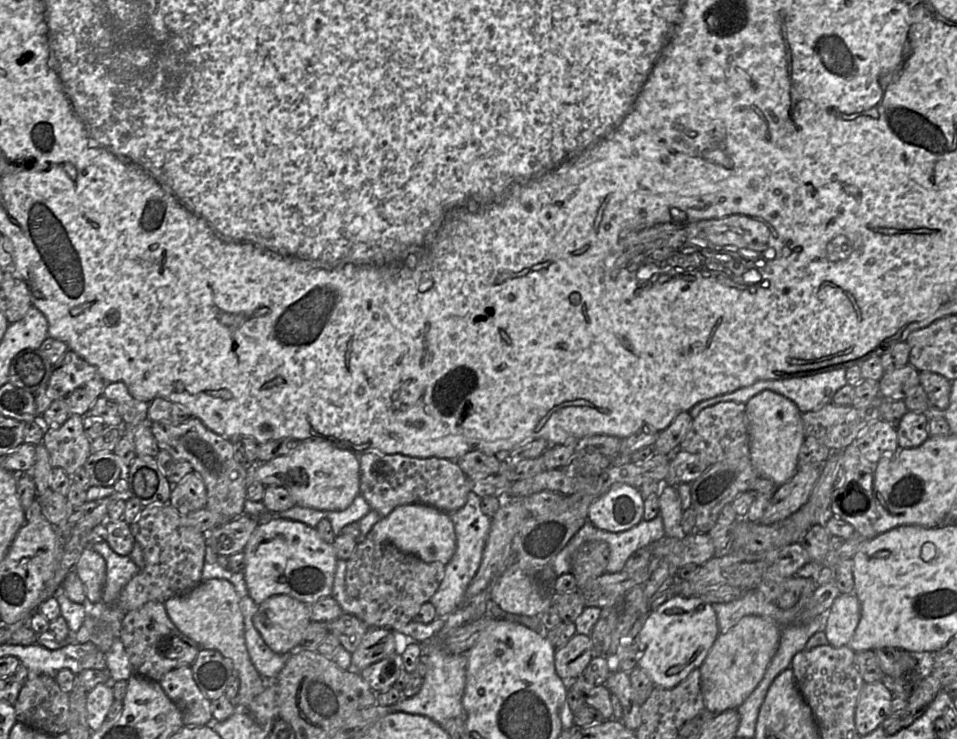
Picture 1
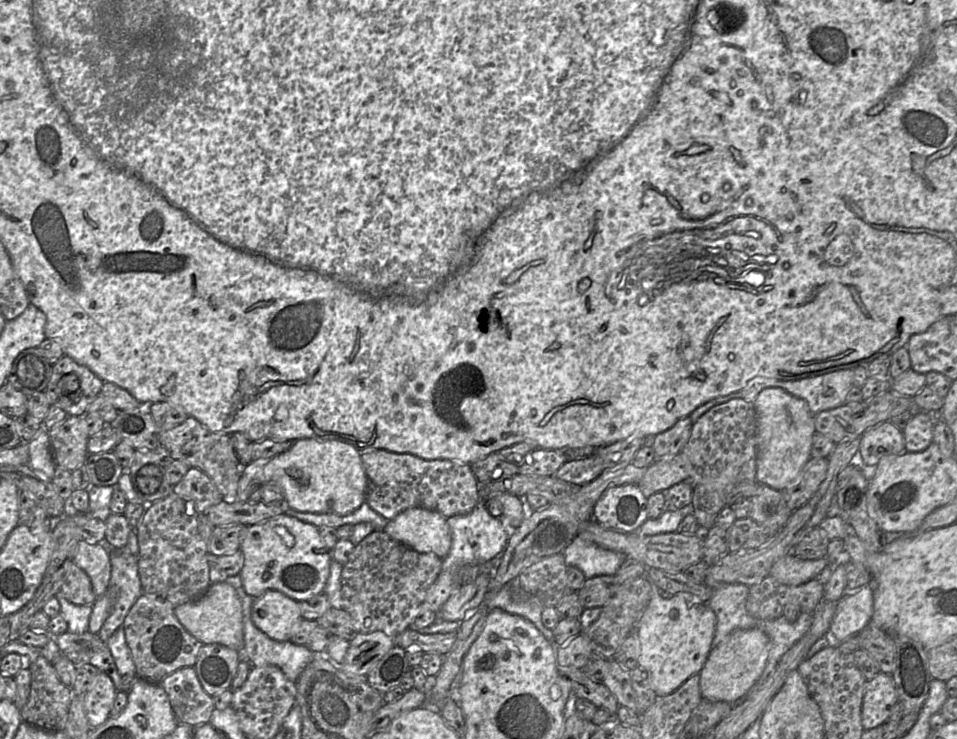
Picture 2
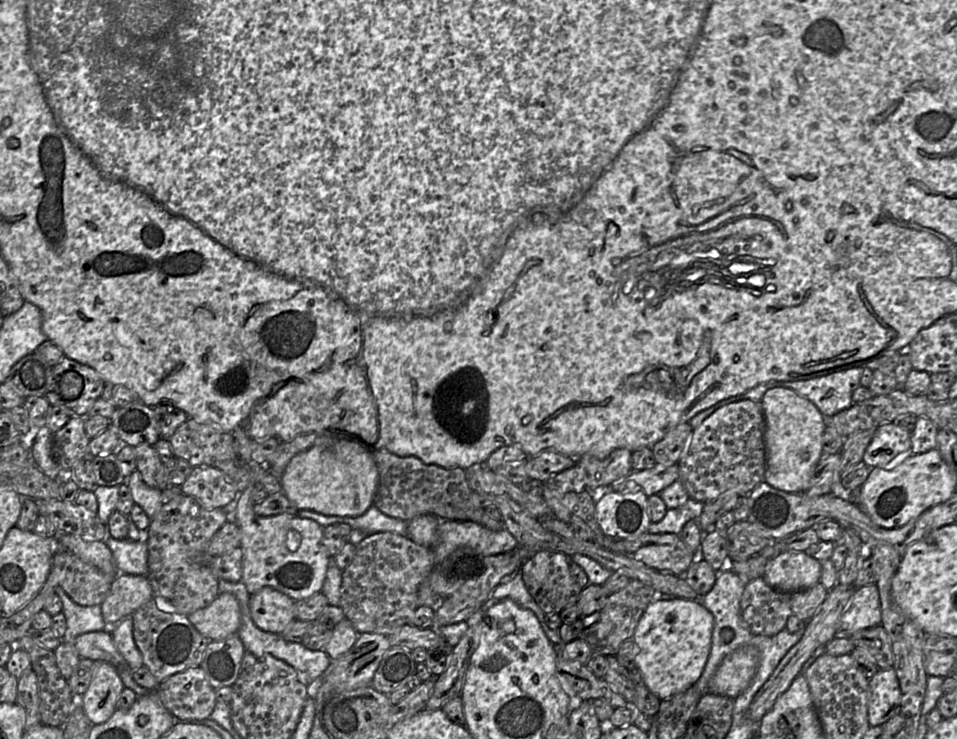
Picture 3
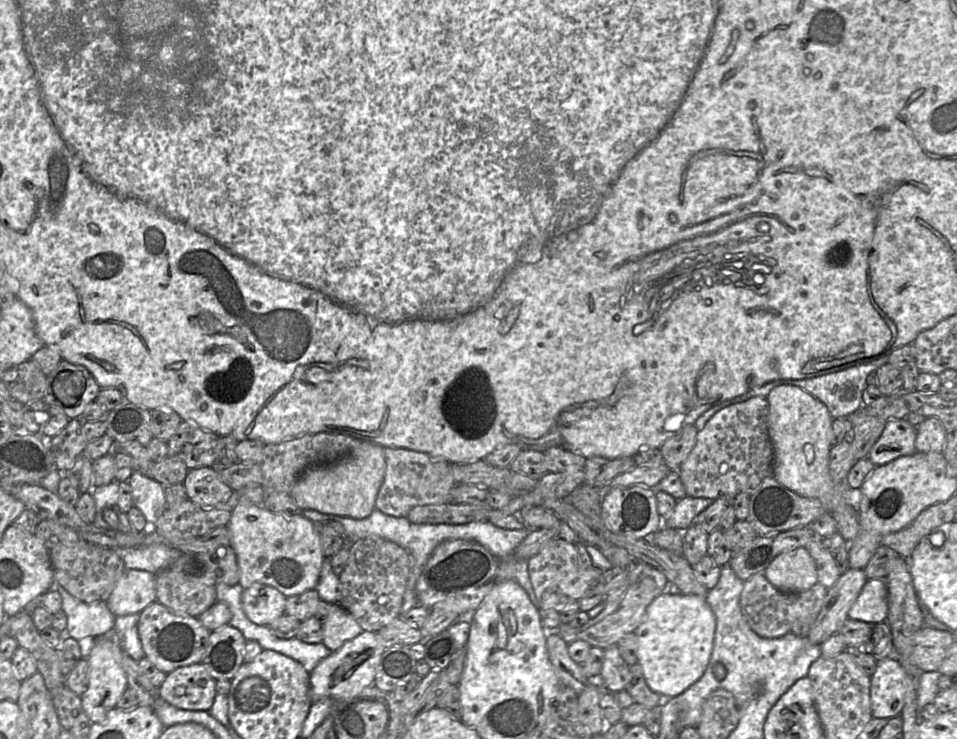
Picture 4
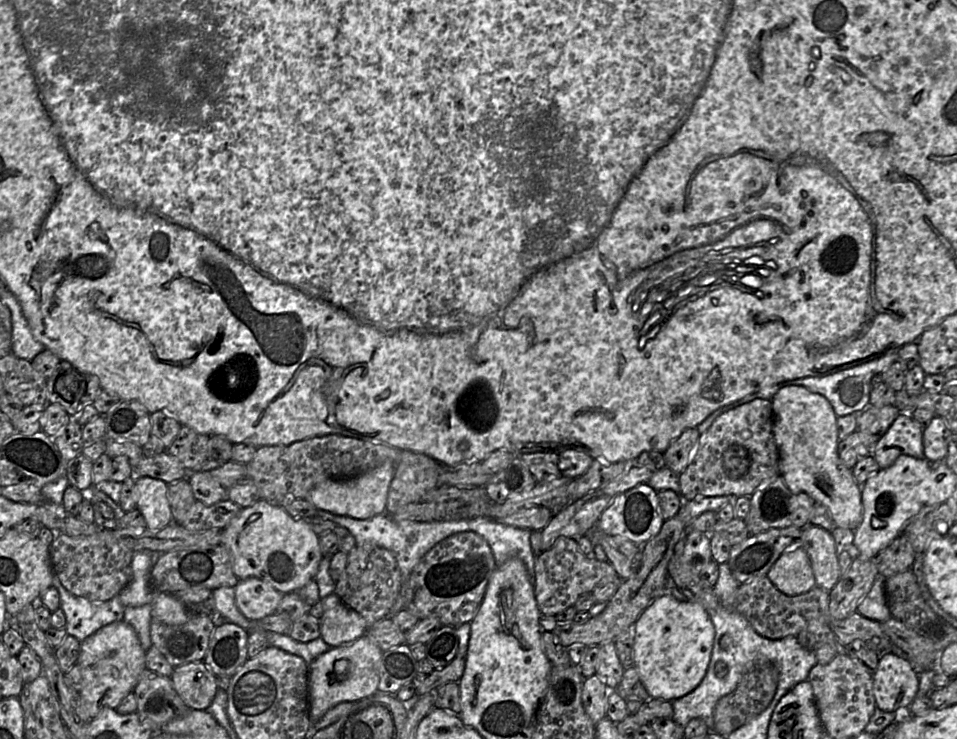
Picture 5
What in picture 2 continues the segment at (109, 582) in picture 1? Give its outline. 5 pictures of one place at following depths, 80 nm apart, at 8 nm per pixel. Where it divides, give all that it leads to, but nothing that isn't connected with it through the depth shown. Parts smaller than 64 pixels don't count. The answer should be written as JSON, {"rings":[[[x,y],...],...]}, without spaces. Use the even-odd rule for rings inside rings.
{"rings":[[[106,538],[99,543],[110,556],[111,577],[110,577],[110,594],[114,597],[114,605],[108,618],[97,633],[105,643],[110,636],[123,625],[124,620],[137,601],[142,595],[142,585],[140,582],[137,556],[129,551],[116,553],[116,551]]]}

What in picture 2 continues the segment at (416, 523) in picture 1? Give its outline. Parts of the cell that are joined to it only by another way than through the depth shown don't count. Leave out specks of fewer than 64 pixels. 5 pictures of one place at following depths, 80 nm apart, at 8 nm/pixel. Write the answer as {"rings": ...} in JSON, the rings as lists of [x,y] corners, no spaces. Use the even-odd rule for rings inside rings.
{"rings":[[[408,508],[387,522],[383,531],[419,553],[434,553],[443,559],[451,548],[447,518],[426,508]]]}

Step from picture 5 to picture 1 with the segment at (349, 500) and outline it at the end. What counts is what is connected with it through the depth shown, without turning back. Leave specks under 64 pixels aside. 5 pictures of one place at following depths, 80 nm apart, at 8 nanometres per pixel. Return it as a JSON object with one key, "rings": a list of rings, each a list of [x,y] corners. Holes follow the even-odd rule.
{"rings":[[[300,439],[299,446],[290,454],[258,463],[249,471],[249,477],[265,486],[285,488],[297,506],[322,511],[343,511],[360,494],[360,462],[354,451],[324,439]]]}

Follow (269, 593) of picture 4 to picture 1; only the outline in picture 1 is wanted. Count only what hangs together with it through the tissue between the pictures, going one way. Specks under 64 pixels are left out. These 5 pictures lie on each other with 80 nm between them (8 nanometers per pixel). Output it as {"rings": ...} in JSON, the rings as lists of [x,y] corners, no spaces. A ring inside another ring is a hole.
{"rings":[[[285,594],[267,598],[258,605],[253,623],[269,648],[277,654],[301,649],[304,632],[311,622],[309,605]]]}

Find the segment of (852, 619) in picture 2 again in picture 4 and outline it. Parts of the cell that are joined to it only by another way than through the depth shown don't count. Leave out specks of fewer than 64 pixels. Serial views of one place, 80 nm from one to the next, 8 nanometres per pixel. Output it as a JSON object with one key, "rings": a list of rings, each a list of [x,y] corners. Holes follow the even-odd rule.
{"rings":[[[880,579],[867,580],[848,612],[848,618],[863,622],[886,622],[887,586]]]}

